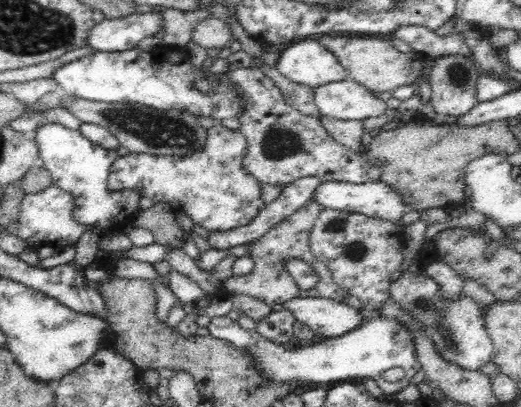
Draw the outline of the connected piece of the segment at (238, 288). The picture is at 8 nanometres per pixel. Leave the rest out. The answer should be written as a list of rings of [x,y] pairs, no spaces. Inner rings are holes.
[[[310,199],[306,204],[302,205],[302,208],[298,208],[292,214],[286,216],[284,220],[274,224],[264,236],[248,242],[248,256],[254,261],[253,271],[246,275],[236,276],[232,274],[226,280],[221,281],[223,293],[229,295],[245,294],[261,300],[271,307],[274,304],[284,304],[284,302],[288,302],[292,298],[306,297],[329,298],[336,300],[336,302],[344,302],[344,297],[348,295],[347,290],[334,282],[331,270],[314,256],[309,247],[310,231],[322,209],[322,205],[318,204],[314,199]],[[290,258],[303,260],[314,269],[314,272],[318,274],[318,284],[314,288],[306,291],[298,288],[298,284],[296,284],[296,281],[292,279],[292,275],[284,267],[284,262],[290,260]]]

